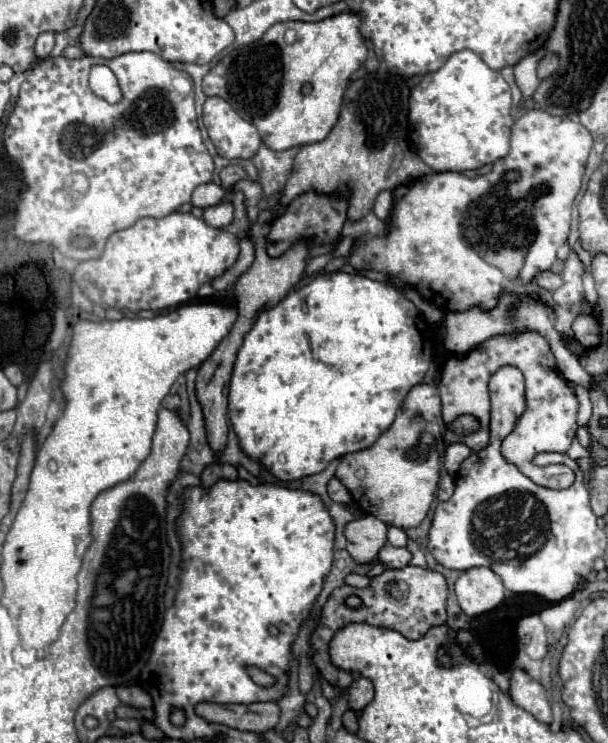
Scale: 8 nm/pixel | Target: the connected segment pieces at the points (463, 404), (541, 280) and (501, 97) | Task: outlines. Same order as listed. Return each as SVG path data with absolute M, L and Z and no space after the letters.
M536 332L526 334L510 334L510 336L494 336L486 340L484 344L476 346L468 354L452 356L444 370L442 380L438 384L440 396L442 396L442 418L446 424L454 422L454 418L470 414L480 422L480 428L458 436L452 430L446 430L444 442L462 442L472 452L480 452L488 446L489 441L489 413L491 408L488 391L488 378L504 364L514 364L526 374L526 412L518 420L512 434L508 434L502 442L502 456L520 468L524 476L528 476L534 484L546 486L546 488L570 488L574 484L574 472L566 466L534 466L532 458L538 452L566 452L576 438L576 414L578 414L578 400L572 386L568 386L568 380L560 376L560 368L556 368L556 358L552 356L552 348L546 338L542 338Z
M542 272L540 276L536 276L536 282L542 286L542 288L546 288L546 290L556 290L556 288L560 288L562 284L564 284L564 280L562 280L562 276L560 274L554 274L554 272Z
M460 50L456 54L450 56L450 60L436 72L430 72L422 78L422 82L412 90L410 94L410 114L408 114L408 122L410 122L410 128L414 132L410 132L410 142L412 142L412 150L430 166L434 168L436 172L466 172L466 170L478 170L486 164L494 164L496 160L504 158L508 154L508 148L510 148L510 132L512 132L512 94L510 94L510 86L506 84L506 80L502 78L502 74L498 70L492 70L488 68L480 56L476 56L472 50Z

